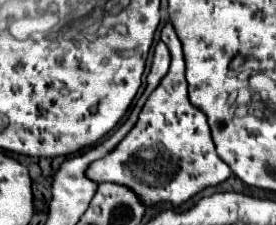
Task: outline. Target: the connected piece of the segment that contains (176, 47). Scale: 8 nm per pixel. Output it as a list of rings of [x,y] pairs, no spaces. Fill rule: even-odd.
[[[171,23],[163,27],[161,41],[171,53],[169,73],[149,95],[133,131],[129,131],[129,135],[125,135],[125,139],[109,151],[109,155],[105,155],[105,159],[91,163],[85,175],[89,175],[93,183],[121,183],[123,187],[129,187],[145,205],[171,203],[173,207],[179,207],[205,187],[223,183],[231,175],[231,169],[215,153],[205,113],[193,107],[187,99],[183,49]]]

